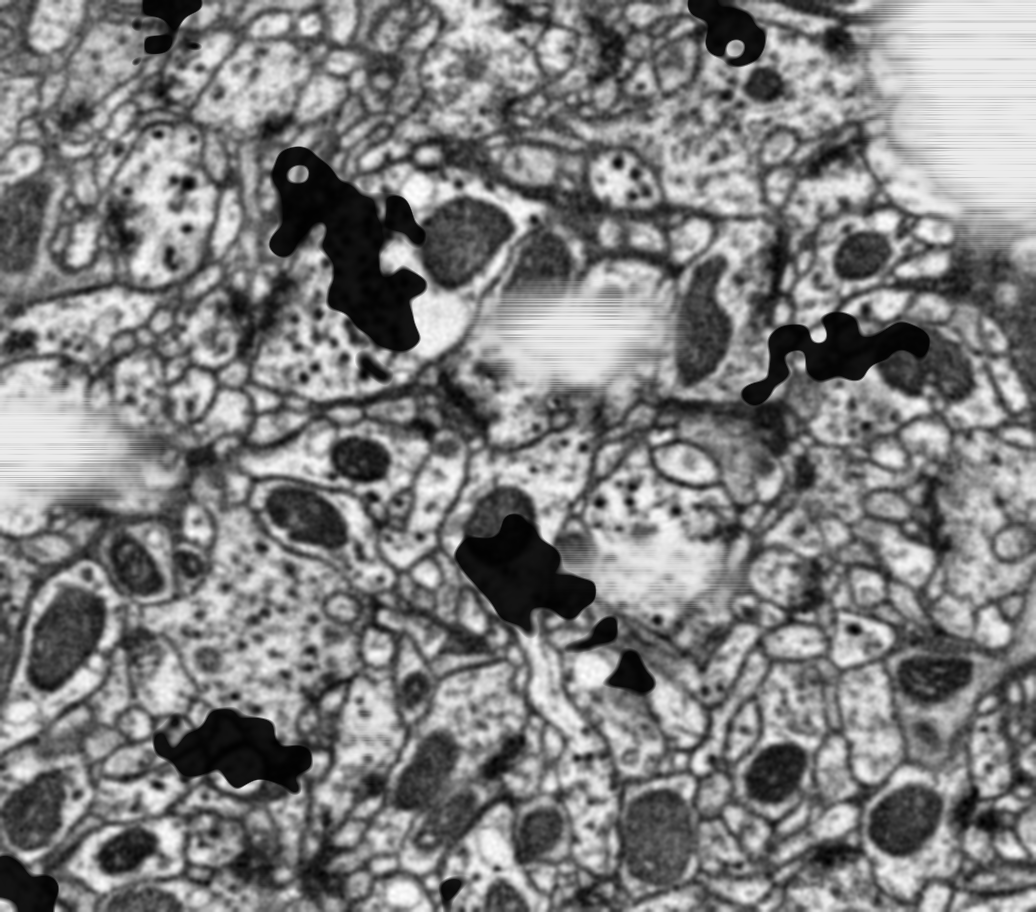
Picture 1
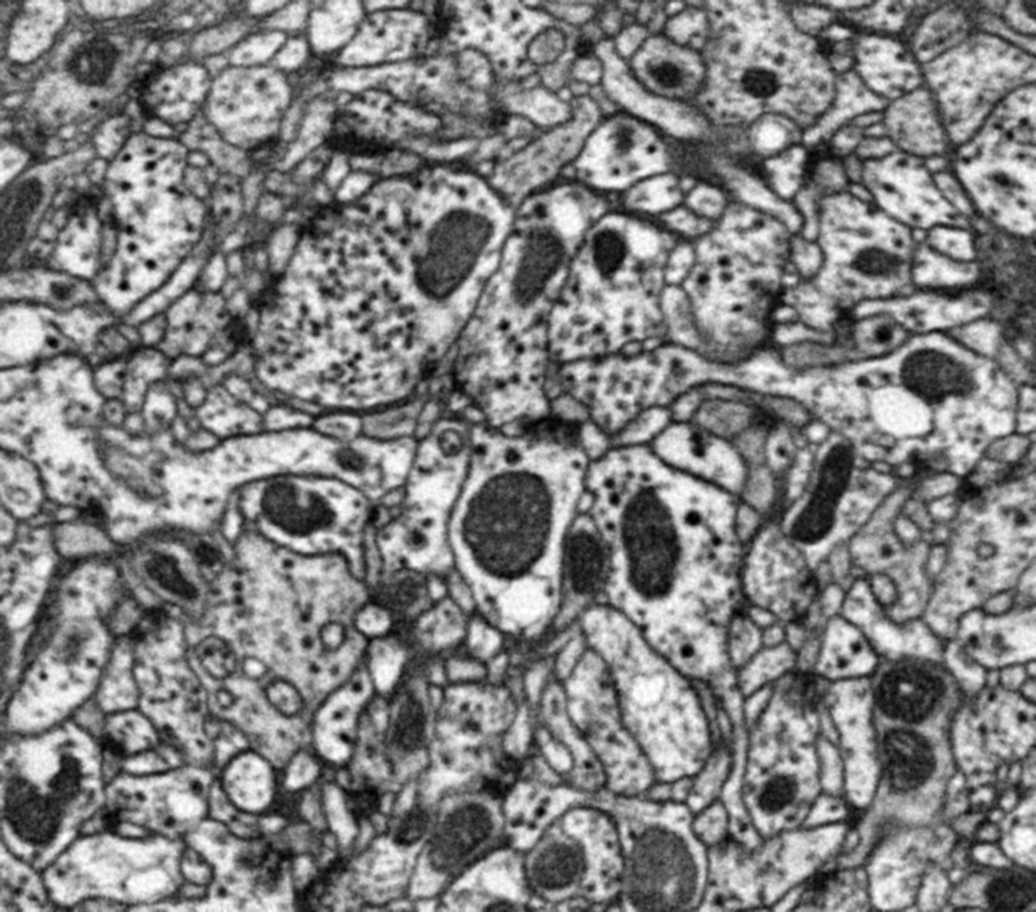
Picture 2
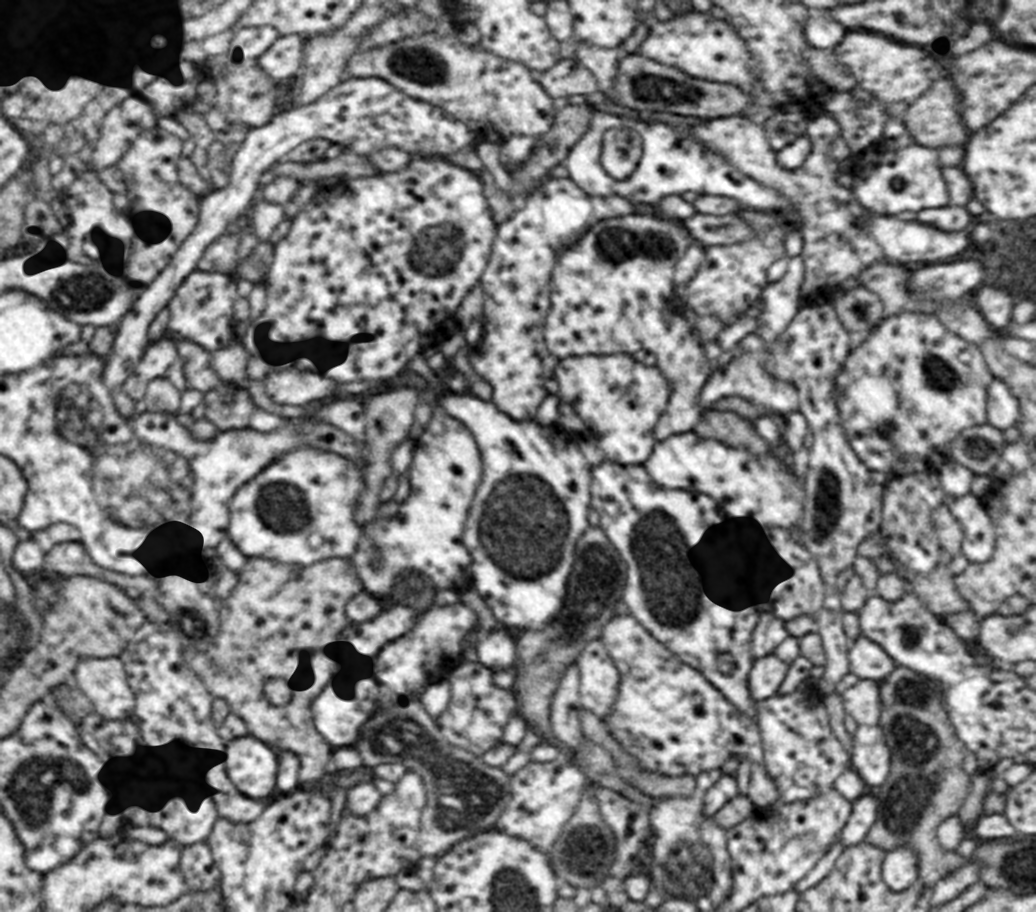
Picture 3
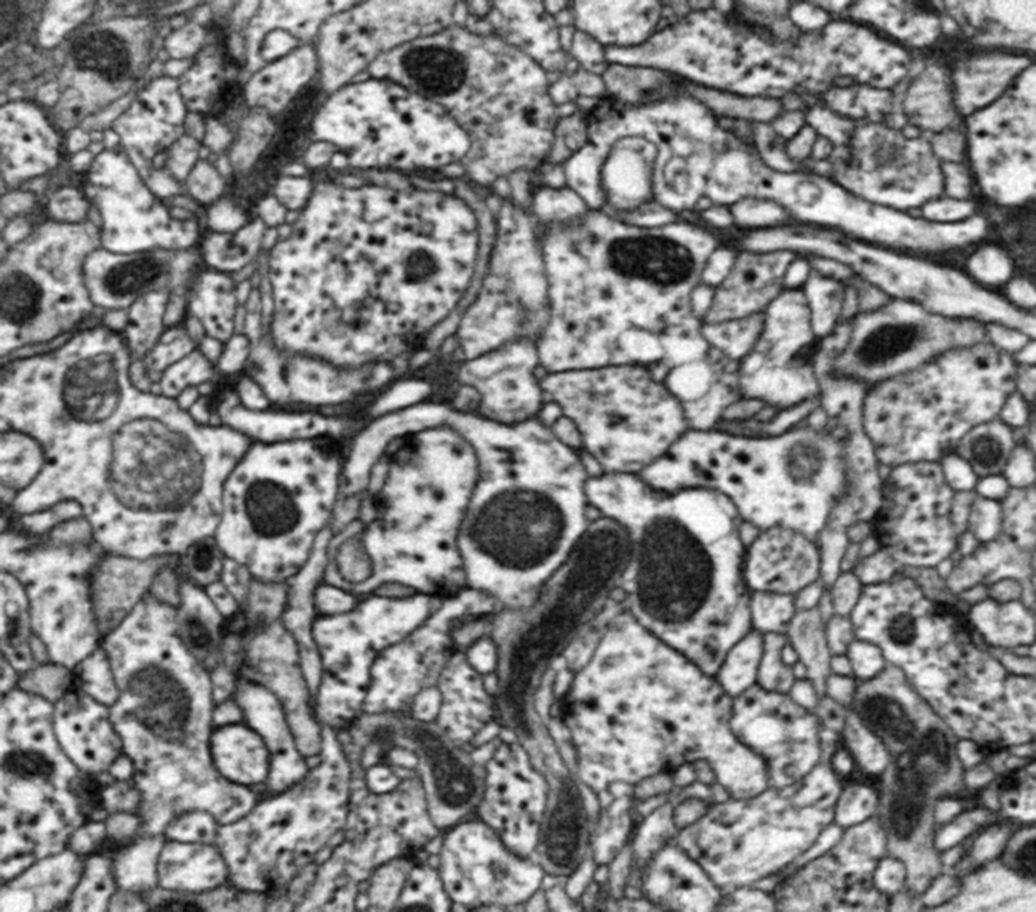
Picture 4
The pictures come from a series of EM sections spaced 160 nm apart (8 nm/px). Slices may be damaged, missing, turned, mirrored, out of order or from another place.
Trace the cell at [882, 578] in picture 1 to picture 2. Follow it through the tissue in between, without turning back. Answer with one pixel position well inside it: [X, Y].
[913, 640]

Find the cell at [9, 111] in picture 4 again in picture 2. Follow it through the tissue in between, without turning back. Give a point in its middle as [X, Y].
[7, 161]

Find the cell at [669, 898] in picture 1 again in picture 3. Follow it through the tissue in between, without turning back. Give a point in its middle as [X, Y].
[773, 850]

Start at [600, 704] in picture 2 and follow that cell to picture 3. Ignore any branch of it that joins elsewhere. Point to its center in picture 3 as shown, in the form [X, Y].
[600, 677]

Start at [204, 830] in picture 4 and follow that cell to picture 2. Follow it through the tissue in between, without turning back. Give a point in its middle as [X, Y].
[168, 804]

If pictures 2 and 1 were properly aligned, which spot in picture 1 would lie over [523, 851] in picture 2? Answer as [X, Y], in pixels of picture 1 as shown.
[523, 817]

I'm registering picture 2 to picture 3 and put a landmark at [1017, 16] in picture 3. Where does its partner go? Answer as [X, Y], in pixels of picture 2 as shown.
[996, 16]

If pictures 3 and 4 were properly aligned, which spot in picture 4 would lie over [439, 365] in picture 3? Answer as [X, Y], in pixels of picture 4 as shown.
[425, 378]

